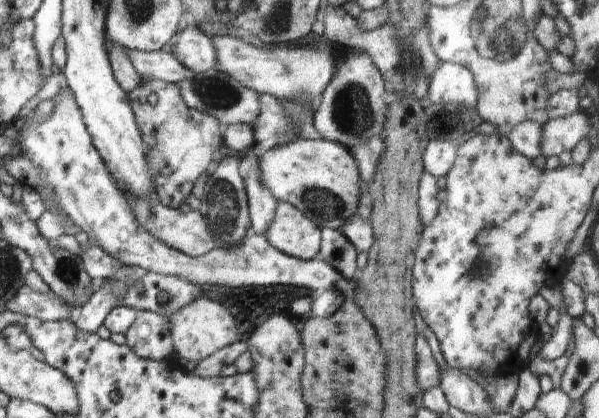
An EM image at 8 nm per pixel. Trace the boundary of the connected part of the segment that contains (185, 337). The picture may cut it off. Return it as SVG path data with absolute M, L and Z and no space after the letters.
M204 295L175 313L170 323L172 324L170 335L175 353L179 357L195 361L196 364L240 339L233 315L223 305L211 301Z

